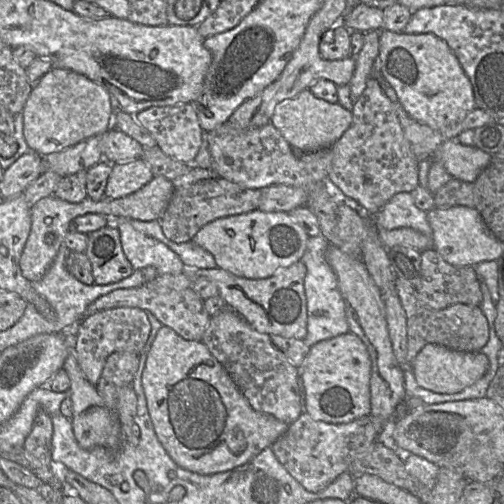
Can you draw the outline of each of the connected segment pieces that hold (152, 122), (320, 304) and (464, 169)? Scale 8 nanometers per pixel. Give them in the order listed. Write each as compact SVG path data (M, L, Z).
M193 103L154 106L139 112L134 117L152 135L167 156L185 164L196 157L202 144L203 129Z
M324 236L309 237L300 261L306 266L304 292L307 307L307 334L303 339L307 347L319 341L330 339L349 331L346 320L345 303L338 288L336 275L325 259L328 241Z
M456 140L443 142L432 158L439 161L453 178L469 183L474 183L494 159L478 148L461 145Z

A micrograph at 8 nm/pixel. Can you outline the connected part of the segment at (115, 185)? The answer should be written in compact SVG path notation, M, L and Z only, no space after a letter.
M142 159L112 164L105 188L105 197L117 199L129 195L153 177L151 169Z

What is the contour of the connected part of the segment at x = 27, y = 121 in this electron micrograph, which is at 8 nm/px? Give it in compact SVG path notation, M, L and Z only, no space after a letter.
M53 68L34 84L22 111L24 136L31 150L41 156L62 151L113 127L114 109L106 88L72 70Z

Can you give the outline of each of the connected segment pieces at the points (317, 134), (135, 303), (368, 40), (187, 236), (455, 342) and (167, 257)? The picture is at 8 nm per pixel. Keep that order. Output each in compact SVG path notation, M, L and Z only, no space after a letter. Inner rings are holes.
M305 89L291 99L279 103L271 117L272 123L285 140L299 153L330 148L351 126L352 112L339 103L329 103L317 98L309 89Z
M145 285L114 290L98 297L86 307L85 317L116 307L137 307L150 311L162 325L170 327L182 338L190 341L199 341L202 339L211 317L204 308L204 300L194 292L192 287L158 293L147 288Z
M380 31L364 33L364 44L361 51L355 56L355 71L349 83L351 99L355 102L366 88L371 78L374 62L378 58L380 46Z
M220 177L203 179L175 188L159 219L160 225L166 238L175 243L186 243L192 241L204 225L215 219L256 210L260 197L260 189L246 188Z
M395 278L394 288L406 315L406 364L412 364L426 344L438 344L459 352L480 352L487 344L489 326L480 306L456 303L441 310L432 310L419 302L415 288L407 281Z
M128 218L113 220L120 235L124 255L132 268L153 266L159 275L178 274L186 269L179 256L162 242L137 231Z

